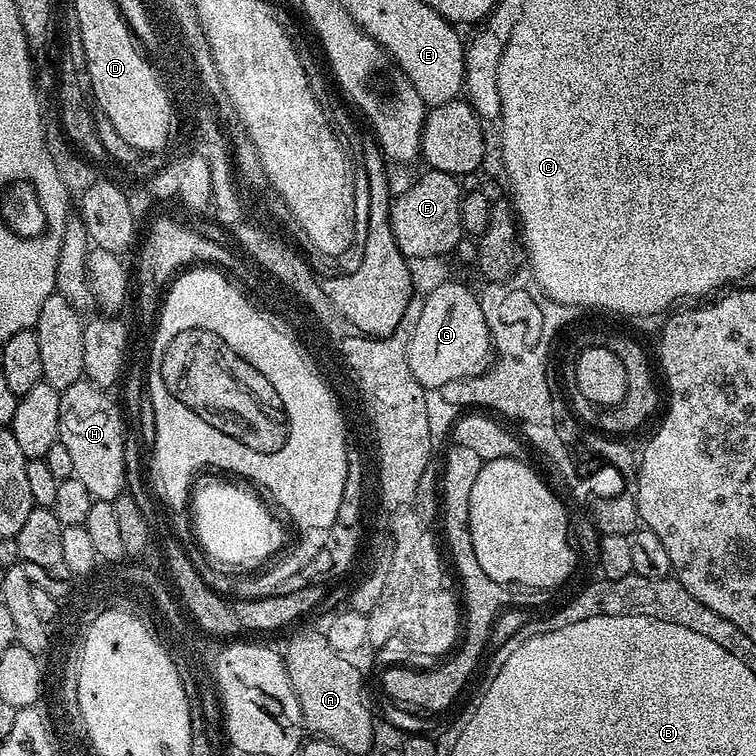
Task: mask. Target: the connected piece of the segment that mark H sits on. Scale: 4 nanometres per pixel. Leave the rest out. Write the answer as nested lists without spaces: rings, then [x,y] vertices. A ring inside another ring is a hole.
[[[81,378],[78,382],[74,382],[74,386],[63,389],[60,394],[60,439],[58,441],[62,446],[66,446],[71,460],[74,462],[75,476],[86,485],[86,490],[90,490],[93,500],[117,500],[125,491],[124,488],[124,420],[120,417],[120,408],[114,401],[108,397],[109,393],[103,388],[99,388],[97,384],[92,384],[87,378]]]

